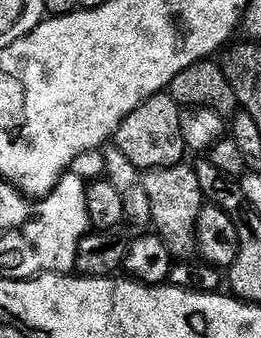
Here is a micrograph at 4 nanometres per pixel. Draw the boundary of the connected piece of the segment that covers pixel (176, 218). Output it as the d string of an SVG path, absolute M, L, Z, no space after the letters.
M182 164L148 171L141 179L151 204L152 229L164 240L174 259L189 260L198 253L196 226L207 195L199 188L199 176L192 165Z

